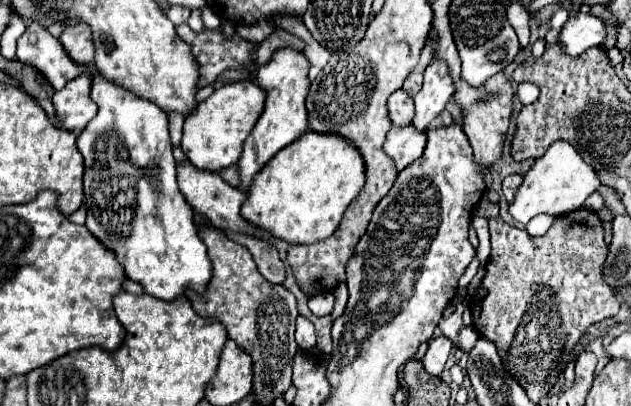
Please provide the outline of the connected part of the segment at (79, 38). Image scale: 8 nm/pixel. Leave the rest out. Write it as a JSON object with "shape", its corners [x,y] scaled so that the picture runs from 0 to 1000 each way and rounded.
{"shape":[[[128,57],[122,62],[109,62],[103,67],[103,76],[94,91],[97,111],[103,126],[109,126],[109,145],[119,155],[147,155],[147,135],[151,135],[151,116],[147,116],[147,96],[141,71]]]}

